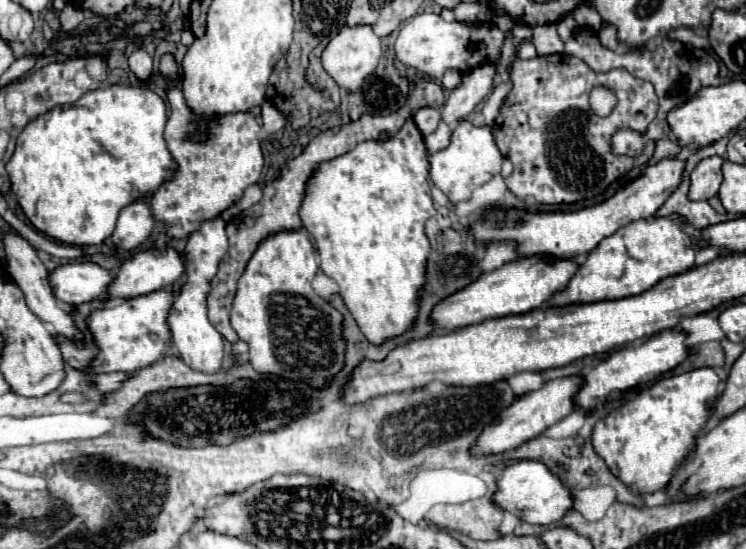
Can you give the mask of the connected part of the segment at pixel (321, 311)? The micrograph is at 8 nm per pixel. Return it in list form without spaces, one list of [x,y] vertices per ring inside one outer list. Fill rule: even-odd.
[[[282,230],[266,236],[238,280],[230,322],[238,336],[248,342],[250,364],[258,372],[304,380],[320,388],[342,370],[344,340],[342,314],[314,294],[310,286],[316,270],[318,258],[312,252],[312,238],[308,238],[308,234]]]

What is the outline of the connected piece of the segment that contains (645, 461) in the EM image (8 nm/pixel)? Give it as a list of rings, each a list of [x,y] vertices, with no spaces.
[[[698,368],[656,380],[634,400],[624,402],[594,426],[594,450],[634,492],[656,492],[668,486],[676,466],[692,452],[696,434],[710,418],[708,406],[720,394],[720,378],[712,368]]]

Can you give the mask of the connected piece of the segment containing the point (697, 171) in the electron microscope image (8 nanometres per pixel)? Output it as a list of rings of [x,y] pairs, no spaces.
[[[710,156],[698,162],[698,166],[690,174],[690,200],[708,200],[718,194],[718,188],[722,184],[722,162],[724,160],[720,156]]]

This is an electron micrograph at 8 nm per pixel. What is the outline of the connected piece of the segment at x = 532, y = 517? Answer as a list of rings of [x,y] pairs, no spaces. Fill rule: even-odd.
[[[520,460],[514,466],[506,466],[496,478],[496,492],[492,494],[492,500],[502,510],[516,514],[522,522],[542,526],[558,522],[572,508],[570,490],[564,486],[562,478],[536,460]]]

